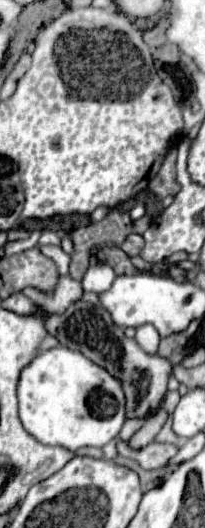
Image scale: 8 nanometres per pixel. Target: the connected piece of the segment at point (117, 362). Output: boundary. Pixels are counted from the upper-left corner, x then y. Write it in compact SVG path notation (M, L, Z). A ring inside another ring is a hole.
M76 301L64 315L46 317L46 329L60 341L60 345L78 349L96 365L104 367L108 373L122 381L126 393L126 417L148 417L160 409L166 395L168 375L172 373L172 363L160 355L144 353L134 339L124 335L124 329L114 325L110 313L106 313L102 305Z

